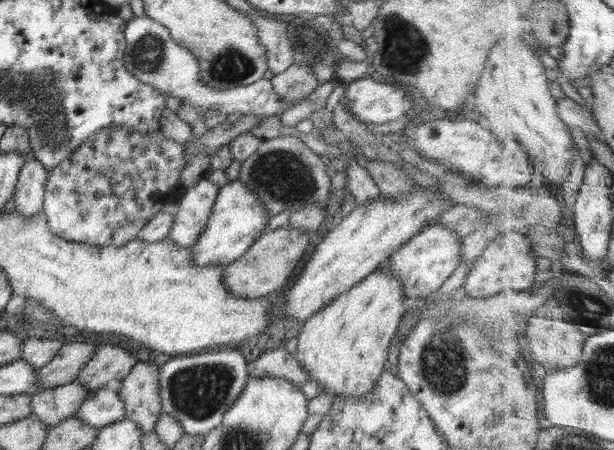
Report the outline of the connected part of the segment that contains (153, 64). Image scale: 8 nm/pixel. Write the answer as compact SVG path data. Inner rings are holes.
M135 16L127 22L124 30L126 50L123 55L124 67L141 82L160 90L163 95L171 94L181 103L213 111L224 117L240 112L242 115L265 116L281 115L288 106L278 97L269 79L259 79L247 86L215 90L203 84L198 72L198 62L187 48L183 48L170 37L169 29L161 23L143 16Z

